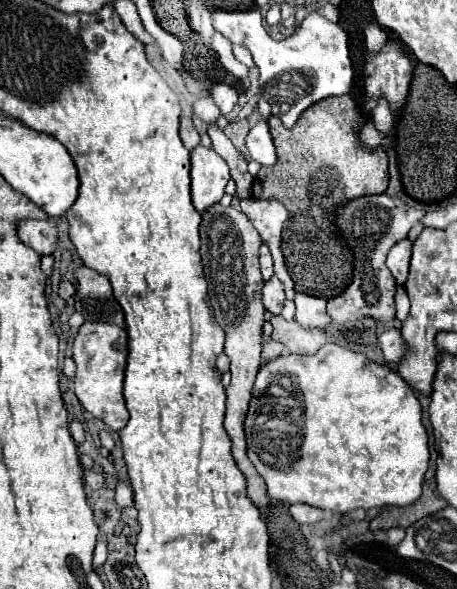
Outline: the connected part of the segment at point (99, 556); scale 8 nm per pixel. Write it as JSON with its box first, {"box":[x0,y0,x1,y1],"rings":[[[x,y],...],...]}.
{"box":[94,538,106,572],"rings":[[[100,538],[96,542],[96,550],[94,550],[94,570],[96,572],[100,572],[104,560],[106,560],[106,538]]]}

